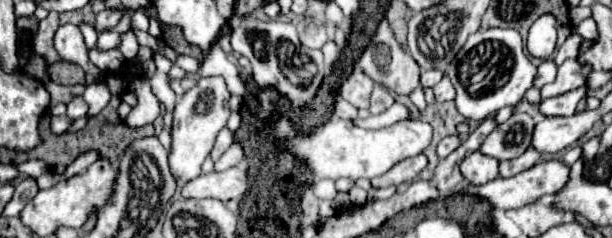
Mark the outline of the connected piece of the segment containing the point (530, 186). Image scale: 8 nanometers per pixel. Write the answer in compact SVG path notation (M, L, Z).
M546 160L546 162L540 162L540 164L534 164L534 168L528 168L512 178L494 178L482 186L466 186L464 190L460 192L468 192L468 194L476 194L480 198L486 198L492 208L504 208L504 210L510 210L510 208L522 208L526 204L532 204L536 200L540 200L542 196L554 196L558 194L564 186L566 186L566 180L570 176L570 166L564 164L562 160Z

